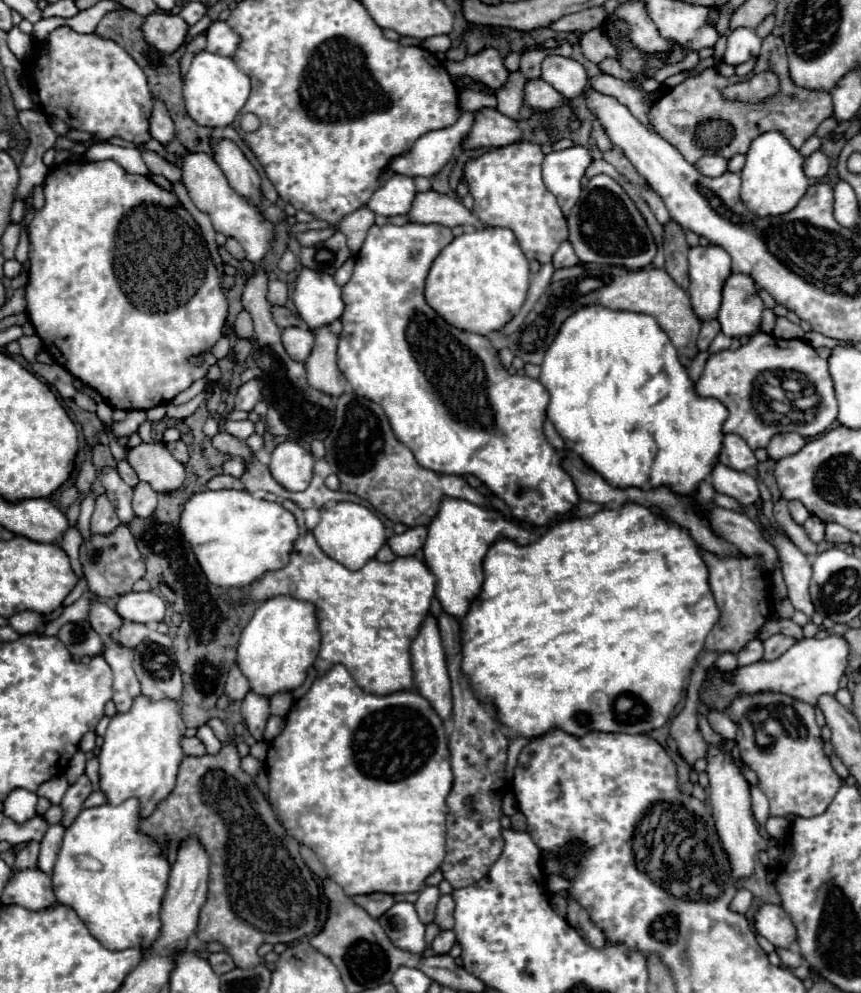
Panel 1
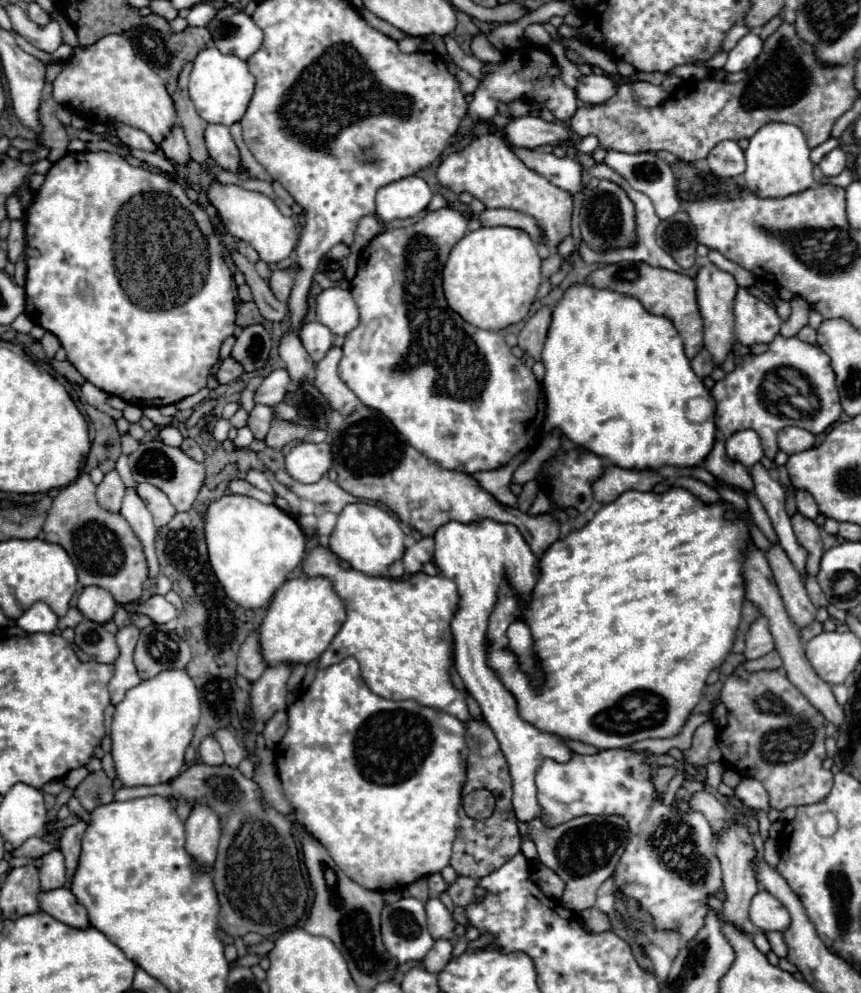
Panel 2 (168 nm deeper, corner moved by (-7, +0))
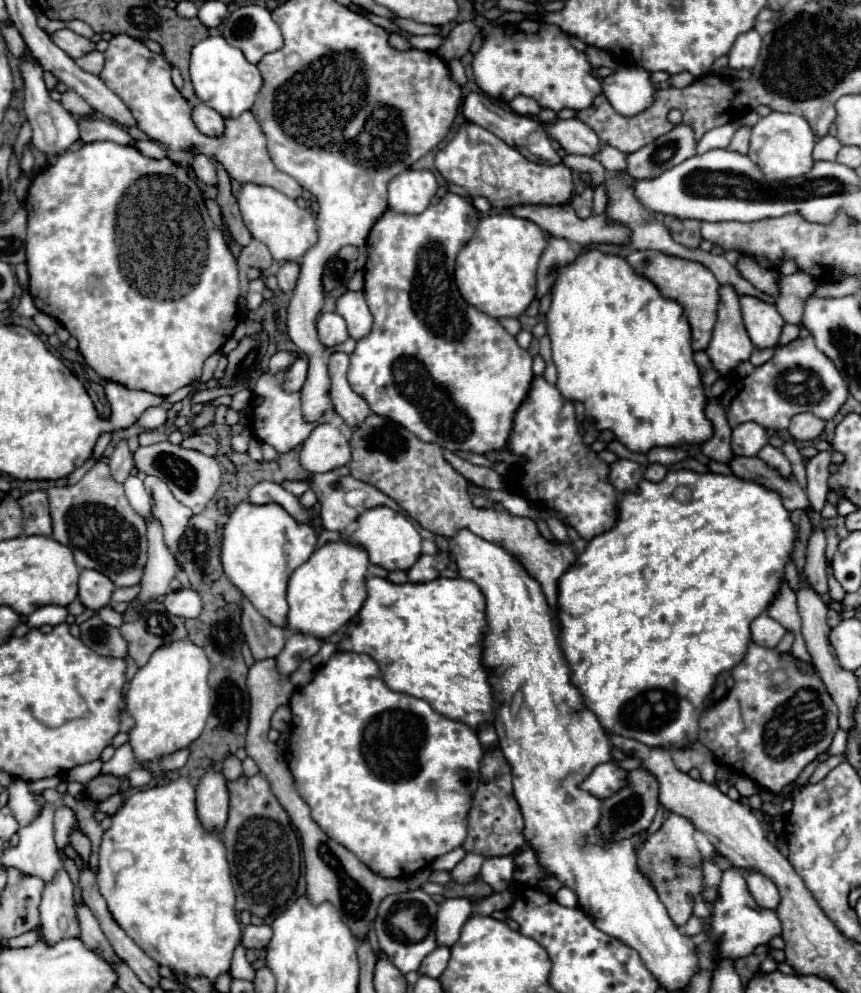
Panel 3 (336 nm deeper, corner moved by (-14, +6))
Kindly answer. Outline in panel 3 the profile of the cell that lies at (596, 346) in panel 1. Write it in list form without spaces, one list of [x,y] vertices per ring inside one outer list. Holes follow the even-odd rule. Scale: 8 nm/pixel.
[[[589,248],[585,252],[579,252],[573,262],[559,266],[555,270],[555,282],[551,286],[551,308],[545,318],[547,318],[547,334],[551,338],[551,348],[553,348],[553,362],[557,366],[557,374],[559,374],[557,388],[559,388],[559,392],[563,392],[563,398],[585,404],[585,414],[595,424],[595,428],[611,430],[617,436],[617,440],[623,442],[633,452],[649,452],[655,446],[701,444],[703,440],[707,440],[707,436],[711,436],[711,422],[707,420],[707,416],[703,412],[703,408],[707,406],[707,396],[705,396],[705,388],[701,384],[699,370],[693,362],[691,328],[683,314],[683,308],[679,302],[663,298],[651,280],[635,274],[631,264],[623,256],[607,254],[597,248]]]

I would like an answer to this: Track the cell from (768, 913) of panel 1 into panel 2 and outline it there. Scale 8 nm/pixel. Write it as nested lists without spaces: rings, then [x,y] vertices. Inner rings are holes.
[[[762,890],[750,902],[750,922],[764,934],[784,932],[790,926],[790,916],[788,910],[772,898],[772,894]]]

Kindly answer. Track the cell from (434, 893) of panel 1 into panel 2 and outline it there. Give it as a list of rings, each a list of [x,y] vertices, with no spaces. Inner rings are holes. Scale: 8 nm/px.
[[[438,896],[430,898],[426,902],[426,916],[428,916],[428,930],[432,938],[452,938],[454,930],[454,918],[448,914],[446,906]]]

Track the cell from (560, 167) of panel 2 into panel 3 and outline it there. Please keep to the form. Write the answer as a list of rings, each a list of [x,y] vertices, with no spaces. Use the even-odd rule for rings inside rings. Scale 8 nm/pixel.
[[[469,92],[465,98],[463,98],[463,106],[461,106],[461,112],[467,120],[491,130],[495,136],[499,136],[503,142],[507,142],[511,148],[515,148],[517,152],[521,152],[527,160],[531,162],[539,162],[539,164],[561,164],[561,158],[559,154],[553,150],[551,146],[551,140],[549,136],[545,134],[545,126],[535,120],[535,118],[529,118],[529,116],[519,116],[499,104],[495,104],[493,100],[489,100],[489,96],[485,94],[479,94],[479,92]]]

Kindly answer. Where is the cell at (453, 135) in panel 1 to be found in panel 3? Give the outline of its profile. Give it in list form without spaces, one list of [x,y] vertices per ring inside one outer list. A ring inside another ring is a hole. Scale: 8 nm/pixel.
[[[479,12],[473,14],[473,22],[483,34],[483,46],[473,56],[473,74],[475,82],[487,96],[511,102],[521,94],[535,98],[541,108],[559,112],[563,108],[585,110],[593,104],[595,96],[603,92],[585,52],[573,48],[569,36],[559,26],[537,20],[495,24]]]

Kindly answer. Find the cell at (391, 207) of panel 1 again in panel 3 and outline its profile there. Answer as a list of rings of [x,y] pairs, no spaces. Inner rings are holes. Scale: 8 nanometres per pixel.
[[[407,170],[389,182],[389,208],[403,214],[423,212],[437,192],[437,178],[429,170]]]

